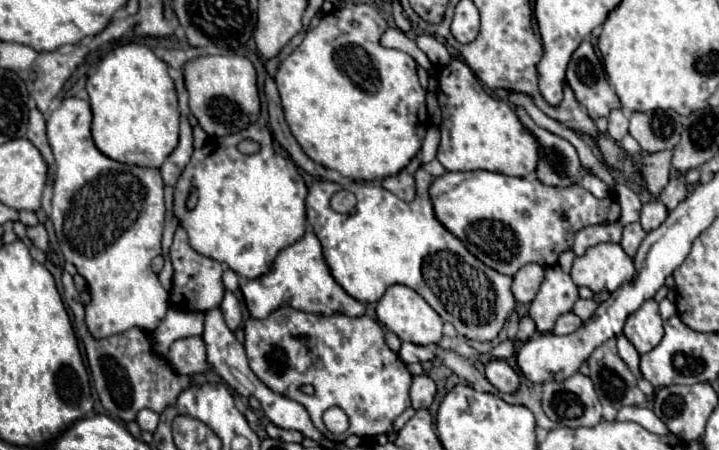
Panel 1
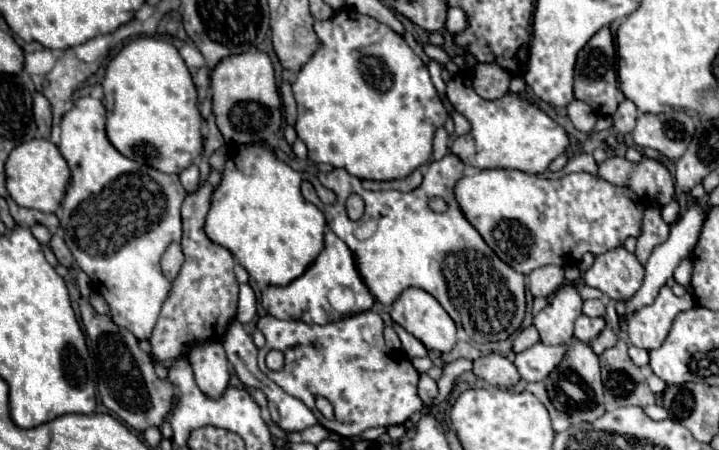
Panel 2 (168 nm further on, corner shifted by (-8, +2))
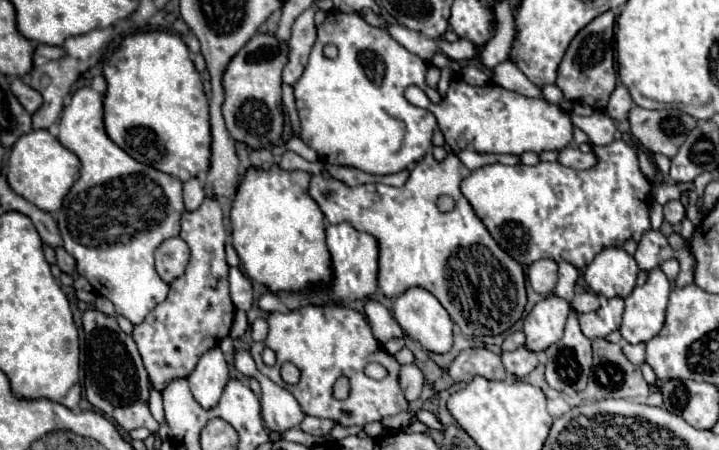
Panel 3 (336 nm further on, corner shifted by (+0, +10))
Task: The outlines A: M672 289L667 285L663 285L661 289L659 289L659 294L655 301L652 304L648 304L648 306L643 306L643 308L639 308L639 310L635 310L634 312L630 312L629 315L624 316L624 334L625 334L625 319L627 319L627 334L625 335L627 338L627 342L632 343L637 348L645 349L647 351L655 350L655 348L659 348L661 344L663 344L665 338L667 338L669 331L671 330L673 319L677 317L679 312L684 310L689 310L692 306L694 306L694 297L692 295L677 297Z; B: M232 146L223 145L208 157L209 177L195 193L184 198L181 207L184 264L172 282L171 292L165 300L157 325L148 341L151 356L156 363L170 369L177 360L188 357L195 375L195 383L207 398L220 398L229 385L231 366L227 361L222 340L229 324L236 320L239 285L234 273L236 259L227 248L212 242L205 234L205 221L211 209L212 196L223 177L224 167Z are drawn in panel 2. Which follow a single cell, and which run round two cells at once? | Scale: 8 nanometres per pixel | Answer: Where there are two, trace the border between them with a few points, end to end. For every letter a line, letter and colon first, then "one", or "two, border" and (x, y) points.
A: one
B: two, border (221, 343), (218, 341), (207, 341), (195, 345), (188, 353), (188, 357)

